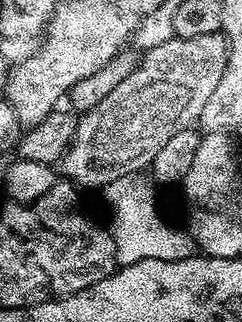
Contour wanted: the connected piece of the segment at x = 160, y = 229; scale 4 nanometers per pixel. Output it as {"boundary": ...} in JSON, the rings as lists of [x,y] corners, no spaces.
{"boundary":[[[140,173],[118,177],[118,181],[110,181],[102,191],[105,201],[112,206],[110,230],[117,264],[137,263],[147,259],[182,261],[192,258],[198,251],[196,242],[181,224],[179,227],[168,220],[168,215],[160,204],[160,195],[156,192],[157,184],[151,178],[143,179],[144,177]]]}

